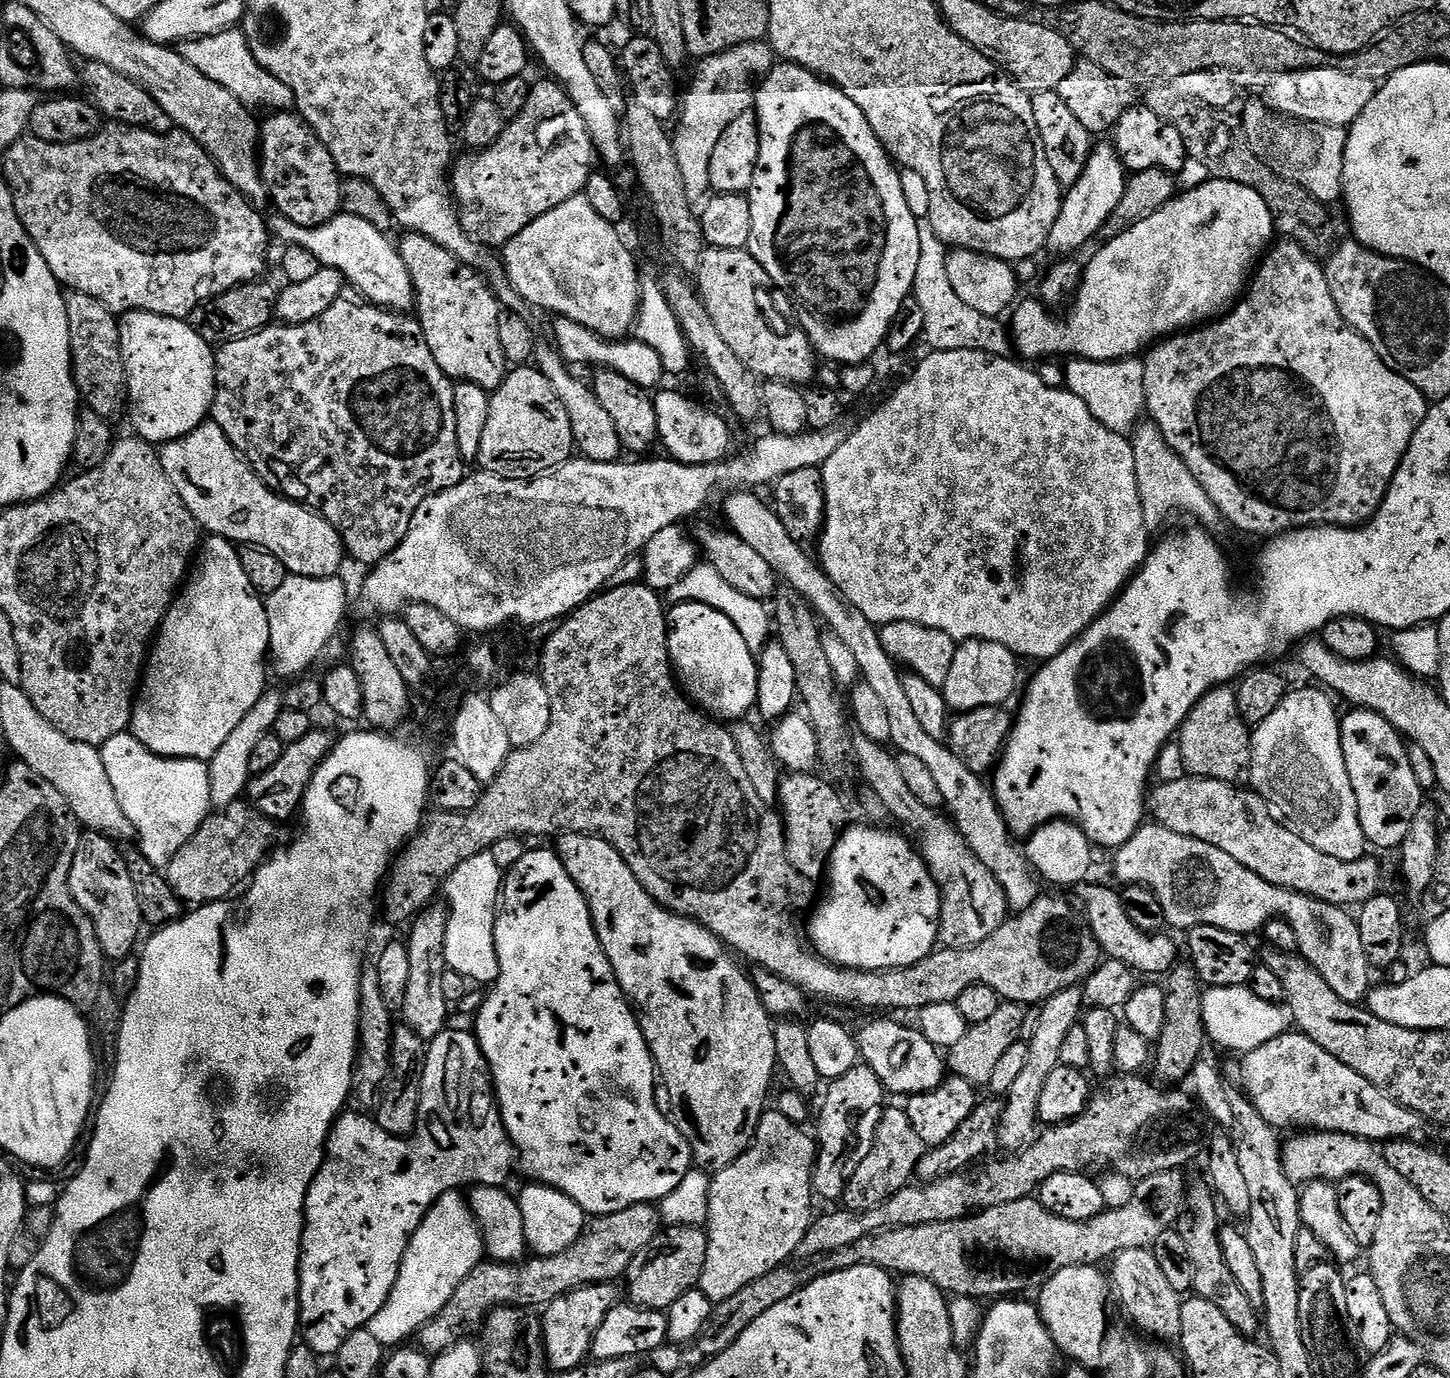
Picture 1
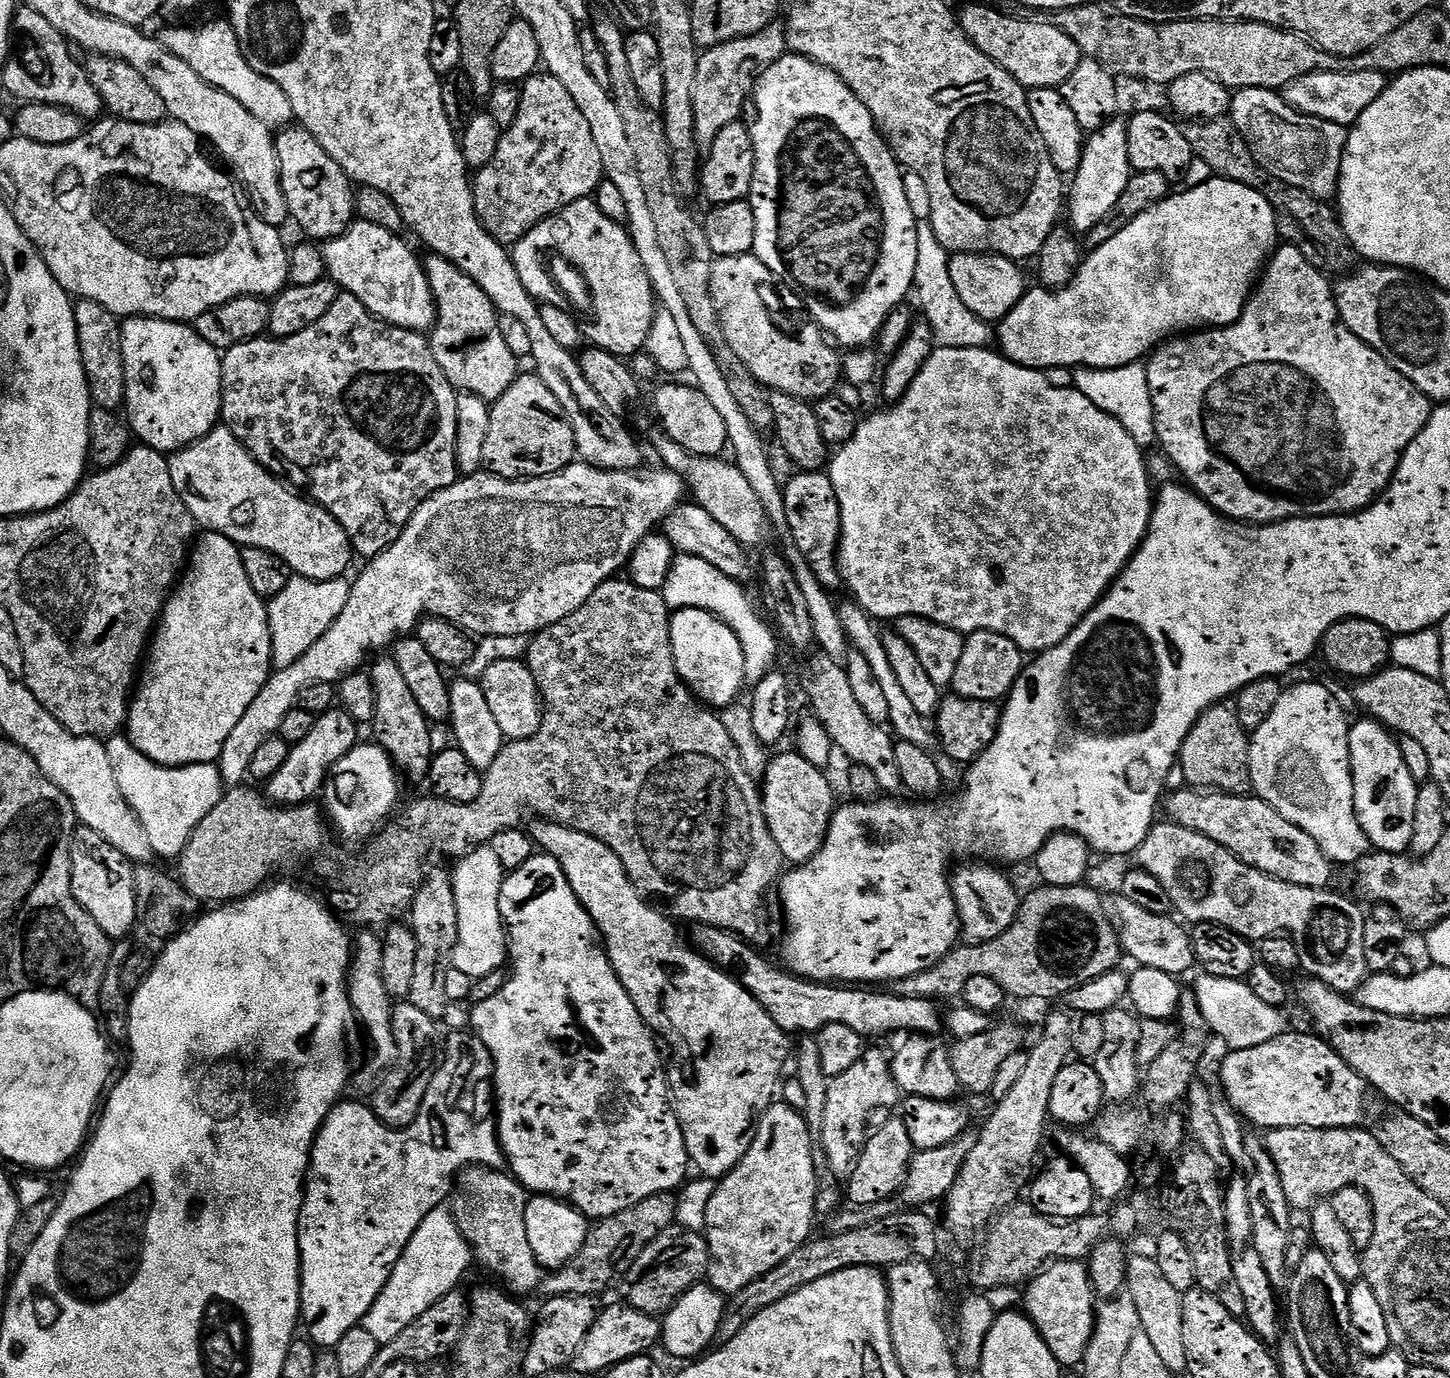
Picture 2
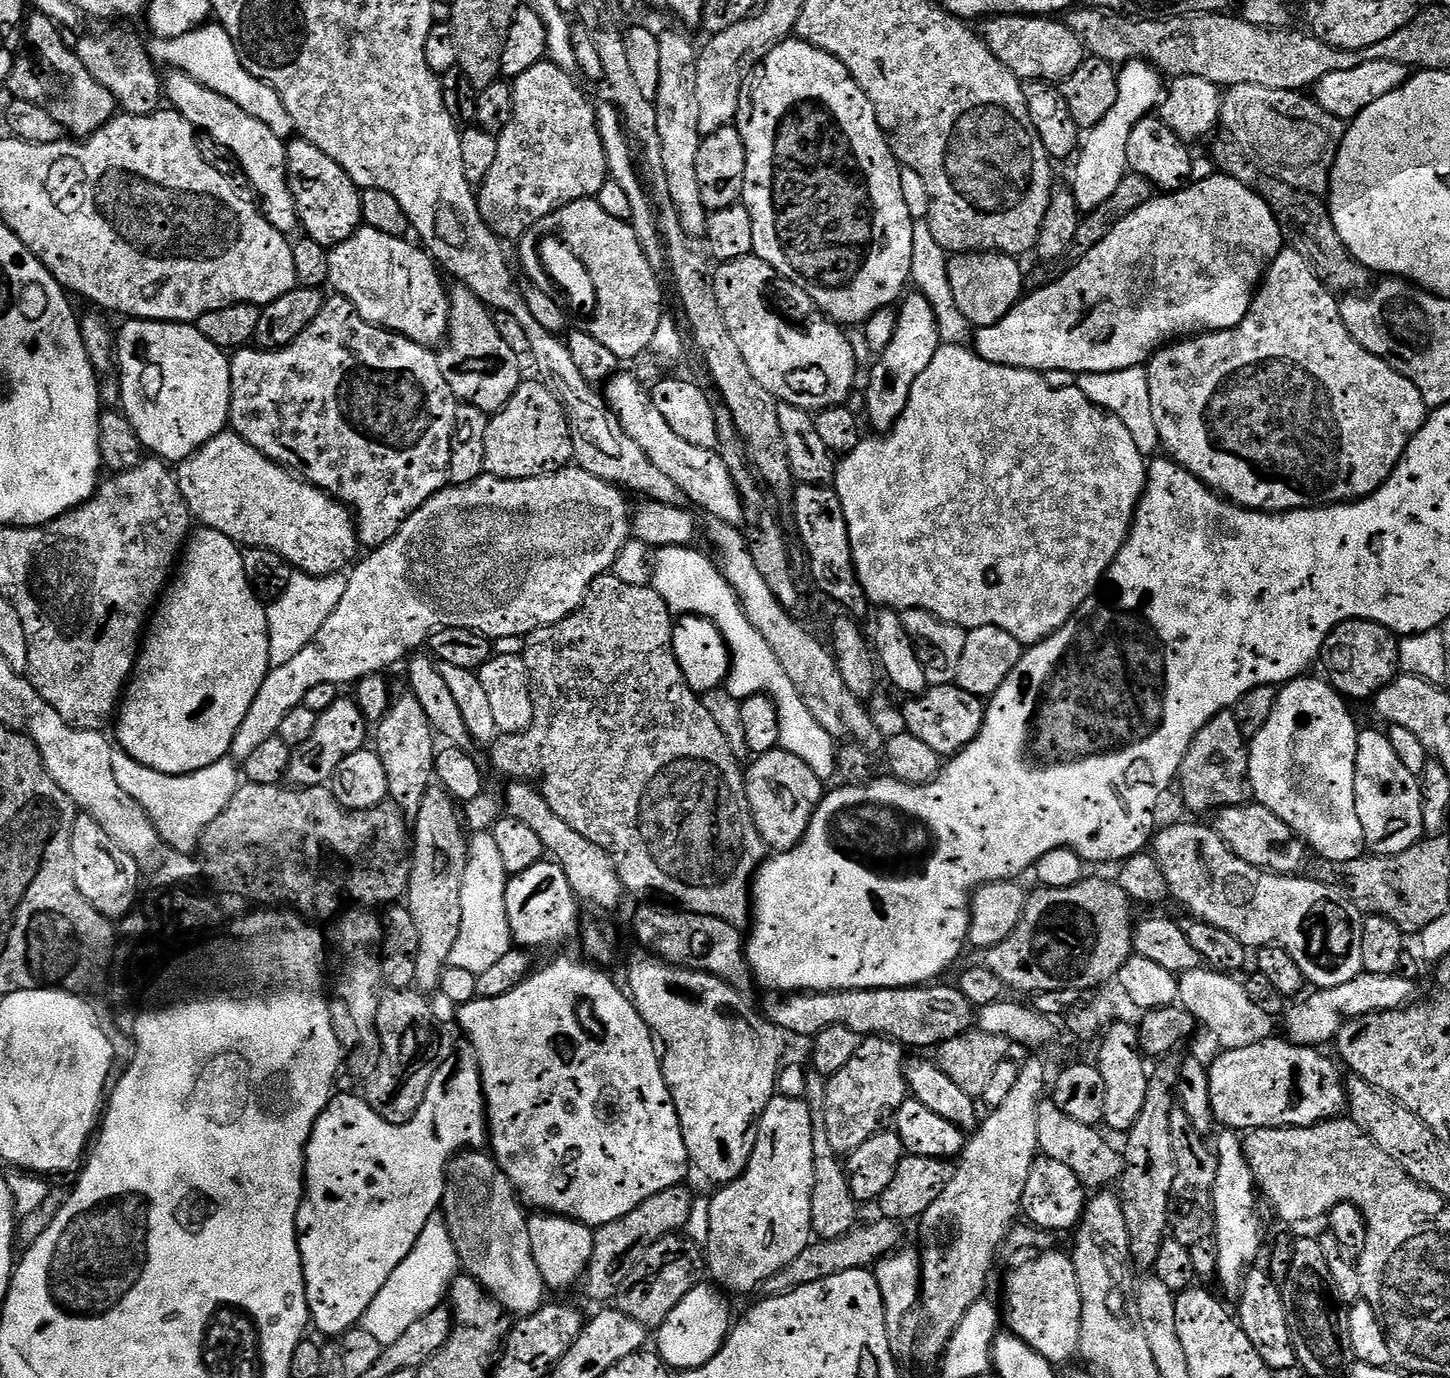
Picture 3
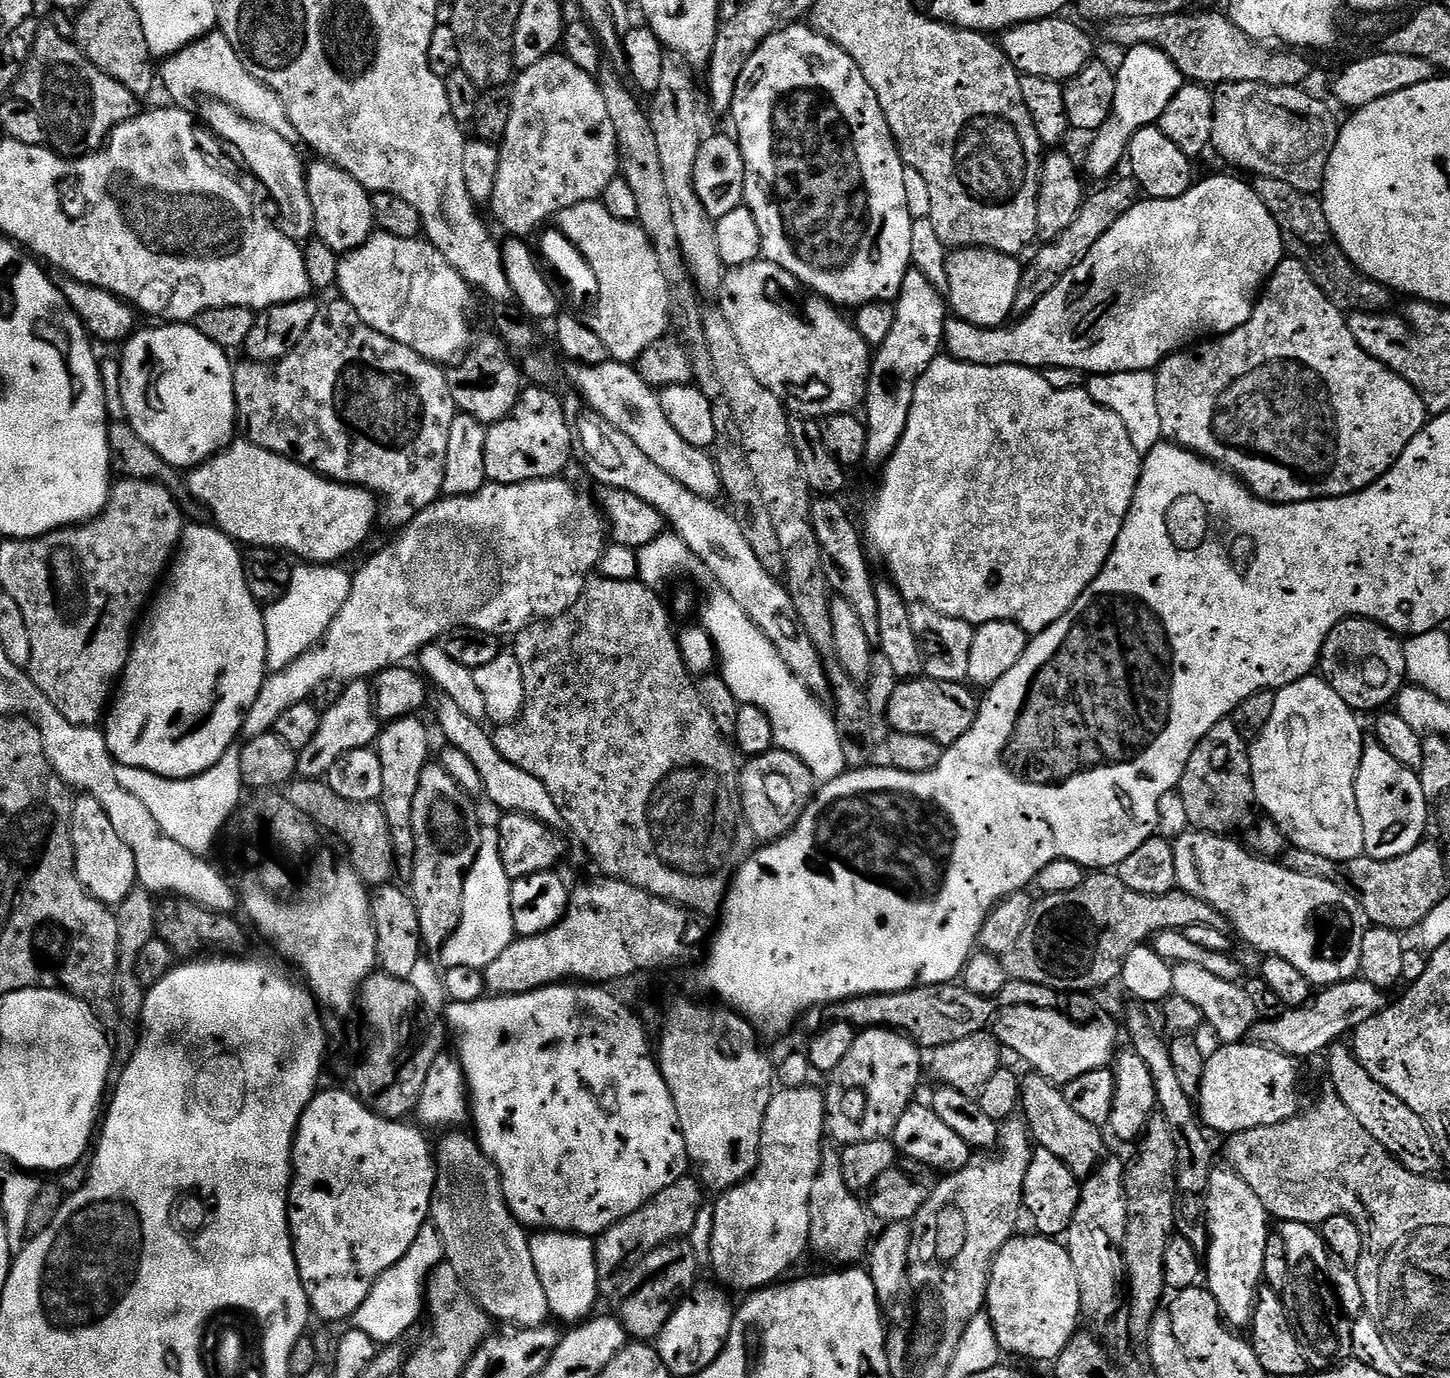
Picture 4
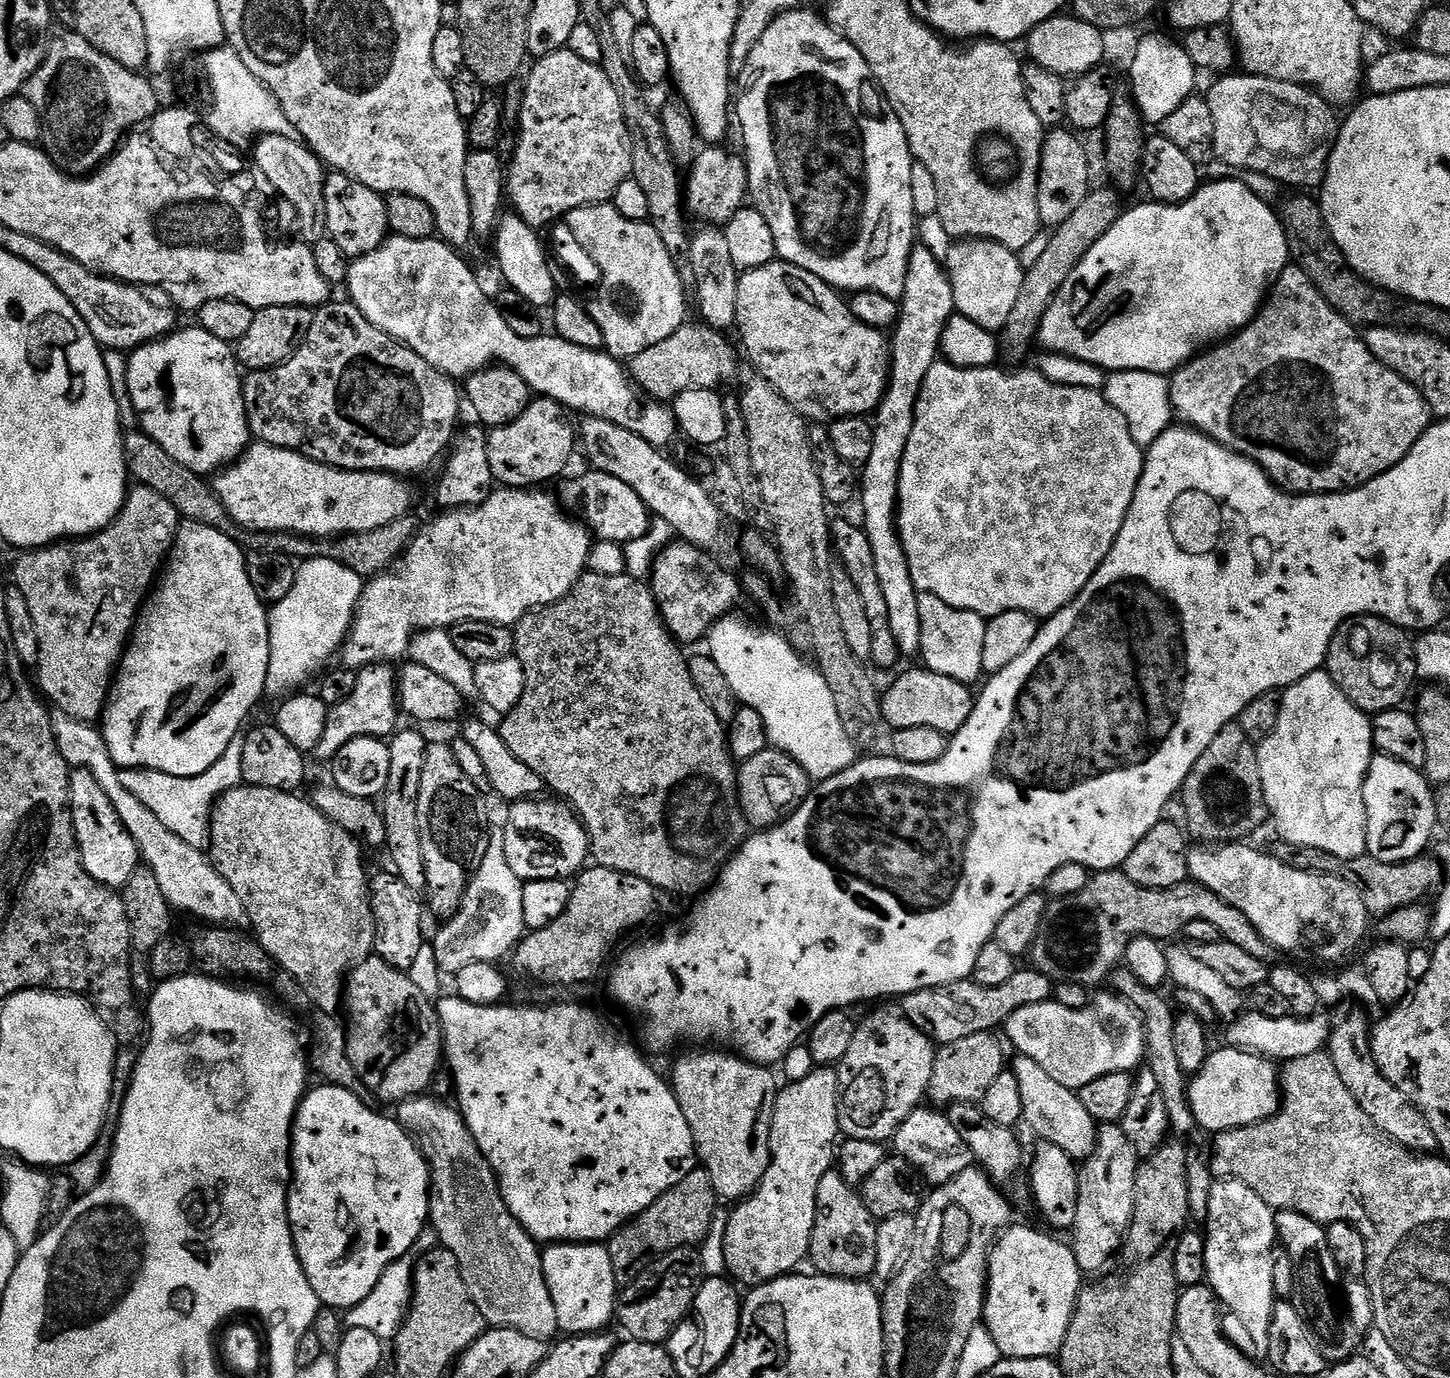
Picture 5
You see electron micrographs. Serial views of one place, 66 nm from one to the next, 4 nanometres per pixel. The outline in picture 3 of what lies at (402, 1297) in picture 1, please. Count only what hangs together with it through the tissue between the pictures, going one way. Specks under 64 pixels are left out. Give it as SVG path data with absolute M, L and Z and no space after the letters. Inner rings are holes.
M443 1215L432 1216L426 1226L422 1226L422 1234L418 1234L418 1242L414 1242L410 1254L398 1262L394 1274L386 1278L386 1286L382 1286L374 1302L370 1302L362 1327L378 1338L380 1344L395 1342L417 1318L422 1318L422 1314L430 1314L430 1310L445 1303L452 1280L460 1271L460 1259Z

